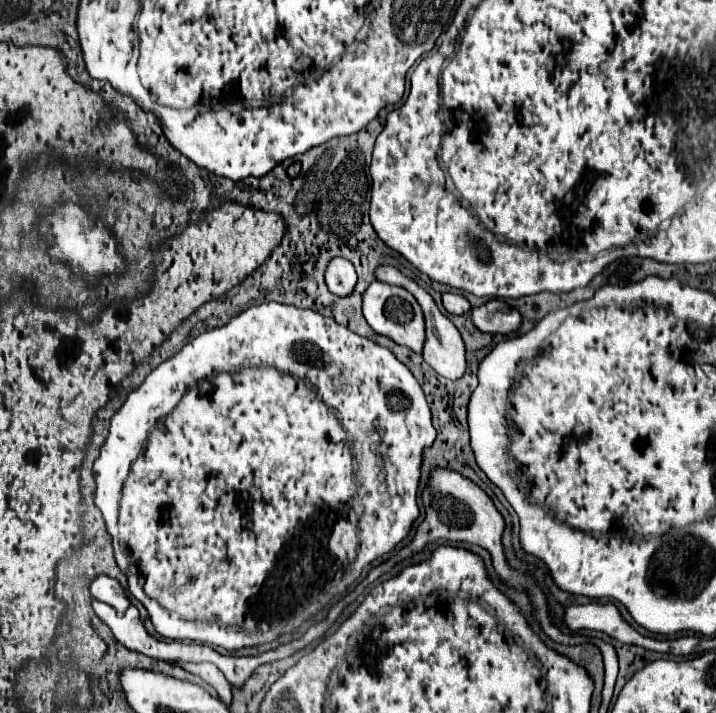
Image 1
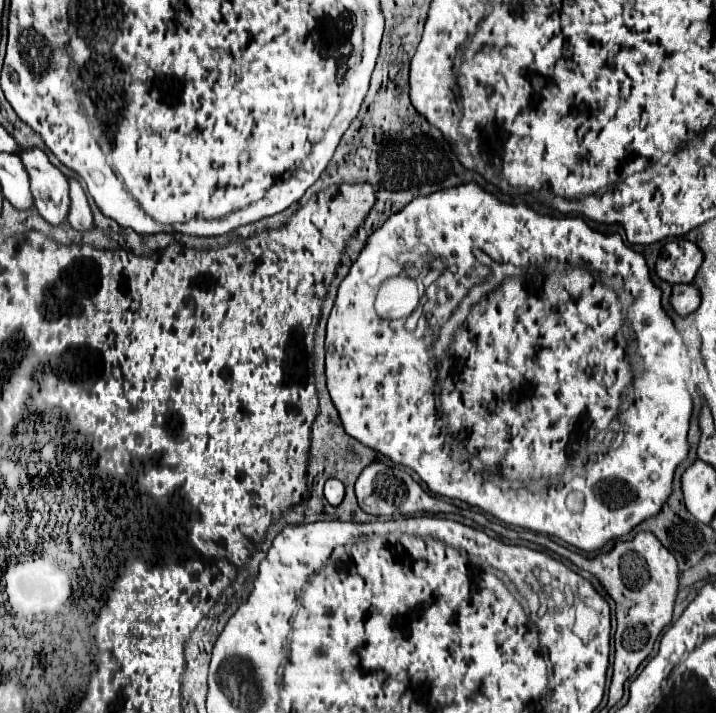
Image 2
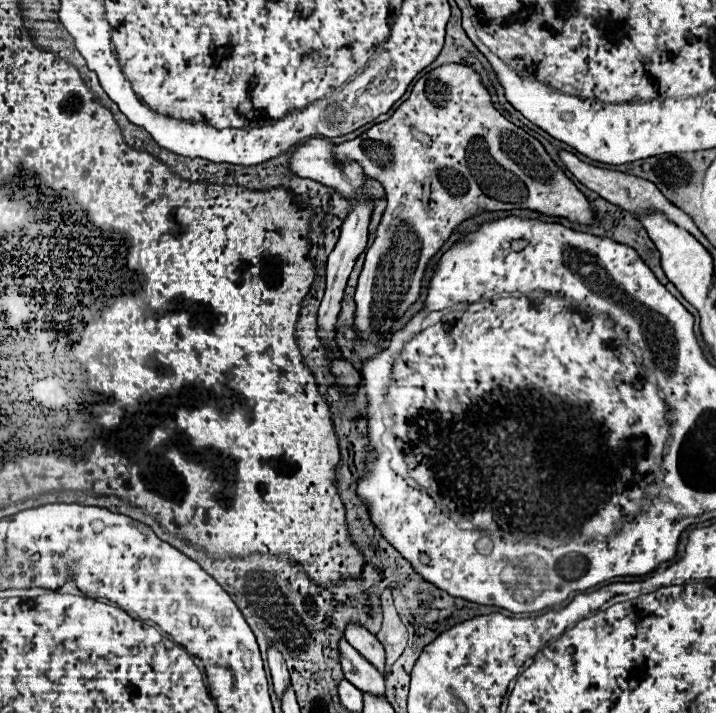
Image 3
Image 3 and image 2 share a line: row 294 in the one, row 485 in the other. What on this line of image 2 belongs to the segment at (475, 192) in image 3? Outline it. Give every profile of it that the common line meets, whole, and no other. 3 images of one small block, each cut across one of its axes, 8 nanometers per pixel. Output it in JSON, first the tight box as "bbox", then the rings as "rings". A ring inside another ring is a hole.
{"bbox":[356,464,436,516],"rings":[[[374,464],[368,466],[356,480],[356,498],[358,506],[364,508],[368,514],[374,516],[388,516],[388,514],[432,514],[436,510],[436,498],[428,496],[418,482],[412,480],[412,476],[402,466],[386,466],[386,464]]]}

